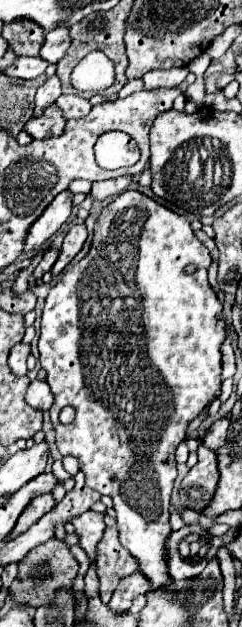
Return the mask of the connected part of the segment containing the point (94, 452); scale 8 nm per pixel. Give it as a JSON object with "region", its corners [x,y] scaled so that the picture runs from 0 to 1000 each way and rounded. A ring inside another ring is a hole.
{"region":[[[529,303],[529,306],[504,306],[488,316],[471,316],[421,335],[413,348],[397,351],[397,360],[388,360],[388,380],[380,380],[372,402],[314,424],[281,427],[264,434],[264,440],[231,450],[231,456],[215,456],[215,463],[190,475],[182,501],[174,501],[174,526],[165,526],[165,545],[157,545],[165,571],[157,574],[165,574],[174,587],[198,593],[190,609],[223,628],[207,667],[215,667],[223,689],[231,689],[231,715],[256,727],[322,730],[331,750],[355,756],[355,775],[463,794],[471,813],[479,813],[488,852],[496,852],[488,858],[496,858],[504,871],[570,893],[570,900],[579,900],[570,906],[620,925],[628,941],[686,938],[711,928],[702,915],[694,915],[694,900],[686,900],[686,861],[694,861],[702,845],[711,845],[702,842],[702,785],[711,785],[711,772],[727,766],[719,718],[760,702],[769,679],[835,657],[835,651],[876,638],[876,632],[909,619],[909,593],[917,593],[909,552],[926,545],[926,523],[901,523],[901,520],[926,520],[926,514],[893,507],[893,501],[917,498],[917,485],[851,447],[868,418],[876,418],[876,411],[868,411],[860,396],[802,376],[785,354],[760,344],[702,338],[694,332],[678,332],[669,325],[636,322],[628,316],[612,316],[579,306]],[[777,421],[810,421],[818,431],[802,437],[760,437],[760,427]],[[264,648],[314,651],[314,667],[281,679],[248,676],[248,670],[240,670],[240,660]]]}

